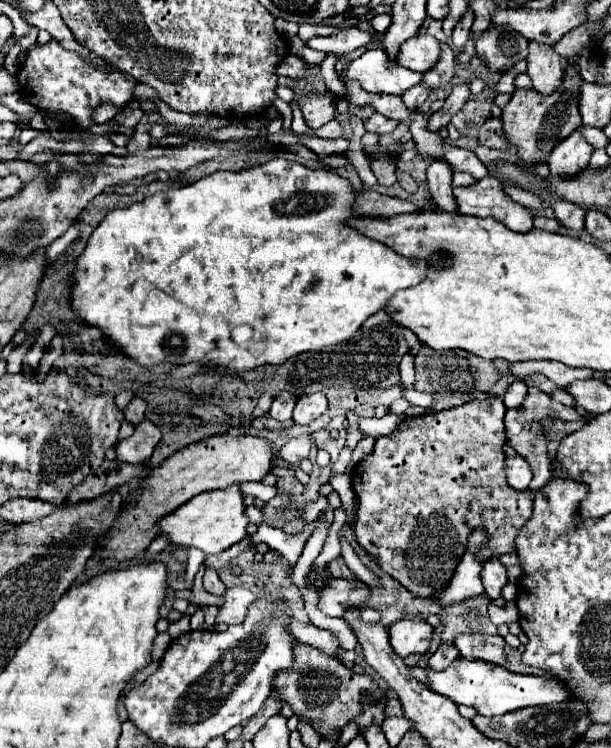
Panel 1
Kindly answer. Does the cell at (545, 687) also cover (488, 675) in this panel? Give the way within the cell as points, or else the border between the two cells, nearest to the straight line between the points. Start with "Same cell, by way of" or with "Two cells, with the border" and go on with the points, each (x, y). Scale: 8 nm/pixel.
Same cell, by way of (519, 696)

